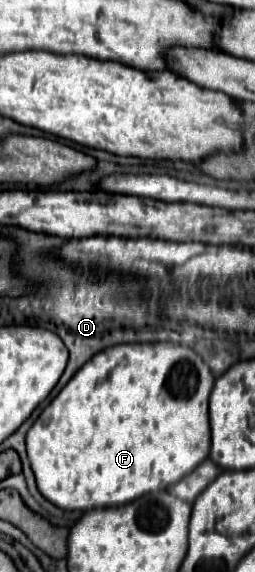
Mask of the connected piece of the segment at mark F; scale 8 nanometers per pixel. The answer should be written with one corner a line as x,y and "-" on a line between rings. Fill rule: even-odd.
153,342
153,344
117,344
111,348
101,350
95,354
69,382
67,386
51,400
51,404
41,412
41,416
33,422
27,432
27,456
31,462
31,470
35,474
37,490
57,508
63,510
93,510
93,508
107,508
107,506
121,506
127,504
143,494
167,490
171,484
187,476
209,456
209,394
213,388
213,374
205,366
205,362
189,350
189,346
171,344
171,342

